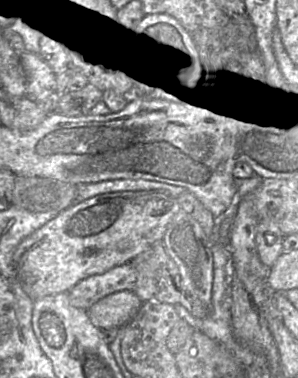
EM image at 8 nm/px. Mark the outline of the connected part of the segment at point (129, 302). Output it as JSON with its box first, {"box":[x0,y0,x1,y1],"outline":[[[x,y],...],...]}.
{"box":[86,291,142,329],"outline":[[[133,291],[110,294],[86,310],[91,323],[99,329],[121,328],[138,312],[142,301]]]}

